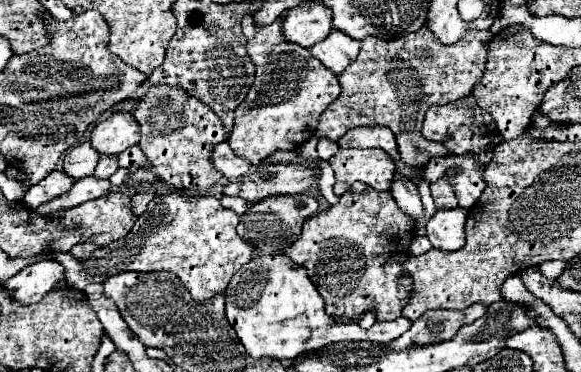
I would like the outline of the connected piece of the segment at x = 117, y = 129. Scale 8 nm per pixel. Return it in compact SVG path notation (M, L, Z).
M112 113L106 121L98 123L90 135L90 145L106 157L120 155L128 147L138 145L138 141L140 127L128 113Z

